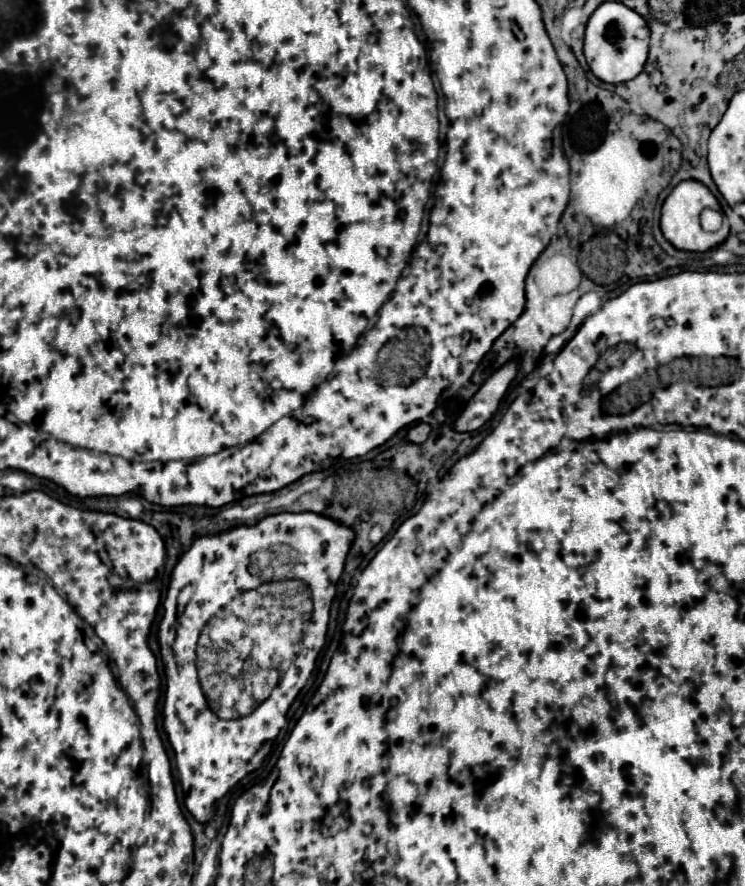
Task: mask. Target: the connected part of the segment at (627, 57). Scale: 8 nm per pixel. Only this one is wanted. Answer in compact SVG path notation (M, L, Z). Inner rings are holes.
M601 3L585 29L585 59L591 73L605 83L623 83L637 77L643 71L649 53L649 27L641 15L625 7L623 3Z

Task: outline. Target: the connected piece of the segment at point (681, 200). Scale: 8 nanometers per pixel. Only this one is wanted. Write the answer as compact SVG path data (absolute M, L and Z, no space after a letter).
M689 179L689 181L681 181L671 193L669 197L665 199L663 203L663 209L661 209L661 231L665 235L665 239L675 245L677 249L685 249L685 251L709 251L717 245L721 245L727 235L729 235L729 223L723 221L723 225L713 231L713 233L707 233L701 229L699 225L699 215L701 211L709 207L709 209L721 209L717 197L699 181L695 179Z

